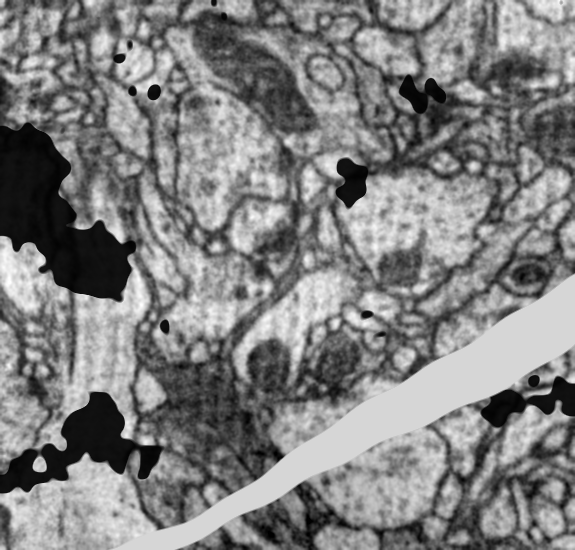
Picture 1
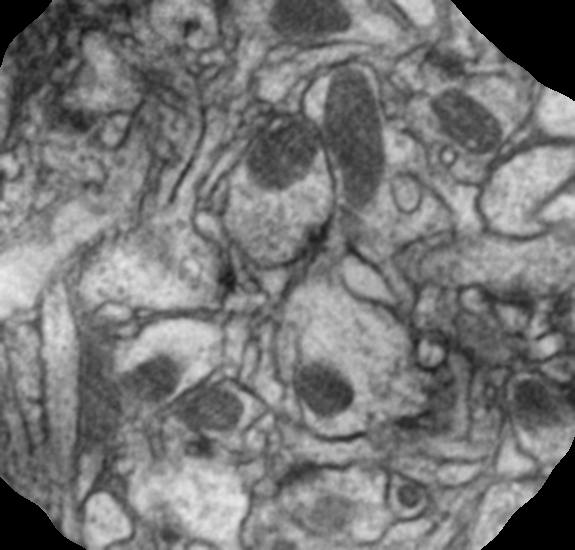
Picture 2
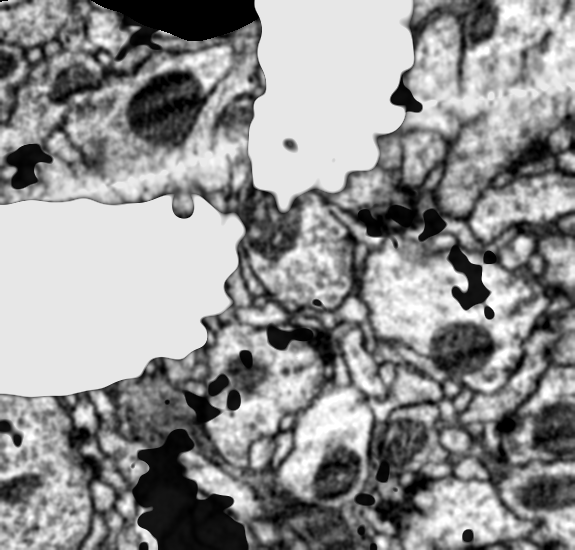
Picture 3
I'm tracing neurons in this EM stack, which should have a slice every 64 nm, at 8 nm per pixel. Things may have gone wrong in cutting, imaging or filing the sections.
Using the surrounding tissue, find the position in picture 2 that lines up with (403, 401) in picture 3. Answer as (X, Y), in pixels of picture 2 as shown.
(244, 380)

